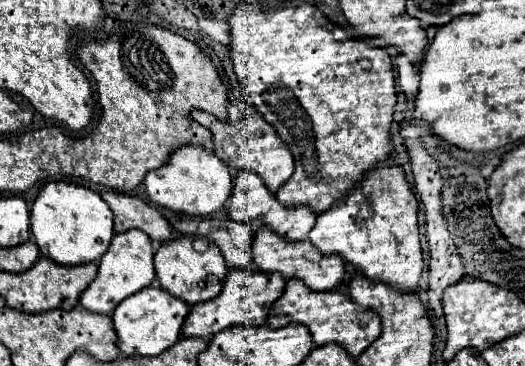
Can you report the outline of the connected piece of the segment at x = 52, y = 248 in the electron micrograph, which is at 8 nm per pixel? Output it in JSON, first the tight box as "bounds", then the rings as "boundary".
{"bounds":[31,181,113,267],"boundary":[[[51,181],[39,191],[31,207],[31,233],[41,255],[59,265],[73,267],[97,263],[111,243],[113,215],[107,203],[91,189],[65,181]]]}

